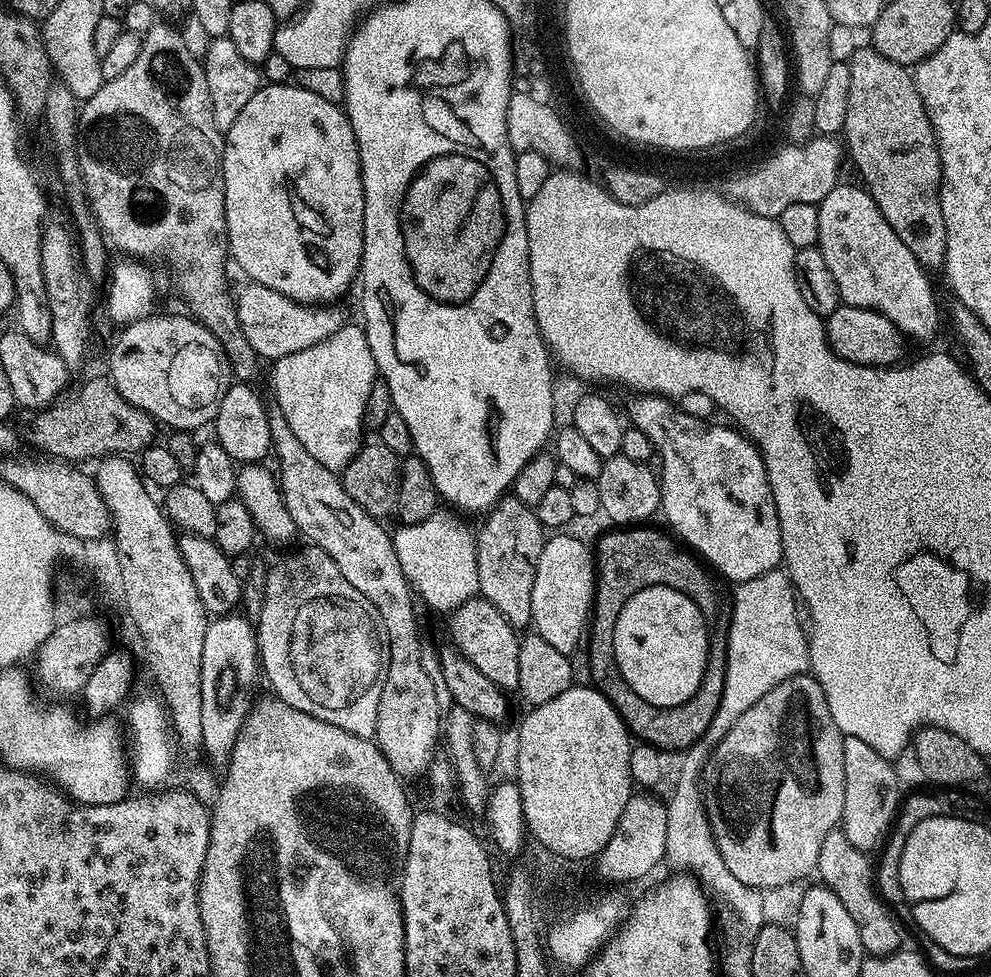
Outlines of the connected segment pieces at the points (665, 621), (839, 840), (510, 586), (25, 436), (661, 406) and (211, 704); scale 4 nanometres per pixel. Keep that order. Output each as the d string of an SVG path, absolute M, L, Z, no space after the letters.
M666 585L638 590L622 606L614 626L618 670L630 689L650 706L682 706L699 690L703 681L709 635L709 621L686 594Z
M843 830L826 834L822 842L822 854L818 854L816 863L819 883L834 890L834 894L838 894L839 900L842 901L842 906L846 906L850 918L854 918L854 926L858 926L865 953L887 954L901 951L903 944L900 943L903 942L904 936L900 933L900 924L892 917L893 909L876 891L874 864L868 860L871 860L869 853L858 850L858 846L854 846L850 838L846 838Z
M505 494L493 508L489 508L483 520L484 525L481 526L480 532L478 530L475 533L479 595L489 600L498 610L498 614L502 614L502 618L506 618L506 622L510 622L513 628L527 629L532 622L530 590L534 590L536 563L542 554L546 530L538 522L535 508L527 508L518 497L511 494Z
M100 376L86 381L72 397L64 394L47 408L21 411L21 441L25 445L37 444L44 451L41 453L61 462L96 462L109 454L136 454L149 447L155 441L156 419L138 410L138 406L130 406L111 380Z
M636 394L631 398L627 416L631 427L645 434L658 458L660 454L660 506L662 516L673 528L671 531L697 557L703 558L713 569L716 567L731 582L777 571L784 559L782 530L778 510L774 506L774 494L768 485L764 459L760 457L756 445L743 432L727 423L708 424L712 422L684 413L669 397Z
M236 615L209 619L206 638L202 642L202 746L203 755L208 756L207 763L212 766L227 765L234 742L258 699L256 683L262 680L253 621Z

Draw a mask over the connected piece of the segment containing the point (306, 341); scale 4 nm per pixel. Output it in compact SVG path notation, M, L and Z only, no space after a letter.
M251 282L245 285L234 296L238 322L250 346L254 346L265 361L275 362L278 358L298 354L298 350L310 350L310 346L322 342L322 338L330 338L330 334L334 334L334 330L346 322L343 310L336 308L340 306L299 304L297 300L286 298L286 294L278 294L278 290L270 290L270 286Z

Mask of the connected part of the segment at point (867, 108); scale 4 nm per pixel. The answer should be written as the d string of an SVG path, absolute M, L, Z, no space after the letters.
M871 46L857 48L846 63L850 66L850 89L842 136L846 138L847 155L849 152L861 183L874 198L890 228L927 271L939 271L944 267L946 254L946 226L940 202L940 148L918 94L915 77L905 65L892 62Z

